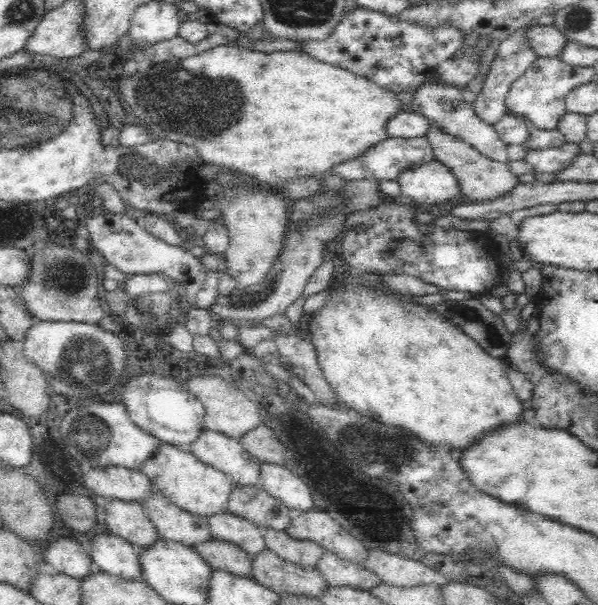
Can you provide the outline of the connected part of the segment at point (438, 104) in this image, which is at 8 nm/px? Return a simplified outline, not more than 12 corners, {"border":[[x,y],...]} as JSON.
{"border":[[420,84],[419,107],[447,134],[507,164],[508,146],[455,87]]}

